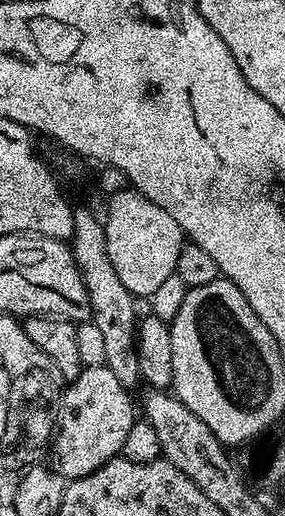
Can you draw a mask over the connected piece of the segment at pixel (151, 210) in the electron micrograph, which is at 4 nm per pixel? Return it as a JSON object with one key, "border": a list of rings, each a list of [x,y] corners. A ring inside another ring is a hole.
{"border":[[[132,188],[112,195],[108,202],[109,215],[103,218],[107,256],[127,291],[136,297],[148,298],[167,276],[175,273],[175,260],[179,260],[179,248],[183,244],[179,224],[175,224],[159,204]]]}

